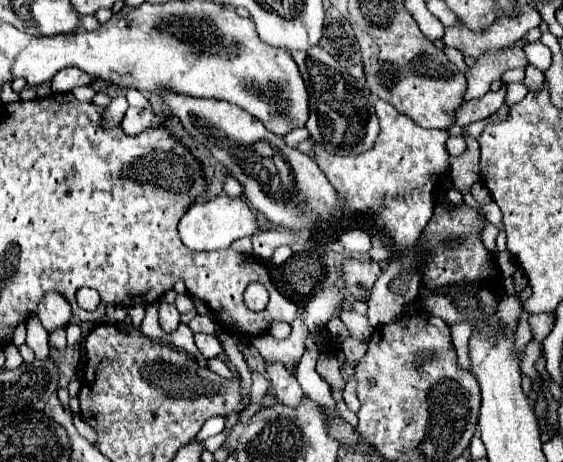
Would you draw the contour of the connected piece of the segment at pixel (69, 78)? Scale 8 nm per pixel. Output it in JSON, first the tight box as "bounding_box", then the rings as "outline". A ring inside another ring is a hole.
{"bounding_box":[52,68,96,94],"outline":[[[64,68],[60,70],[54,78],[52,78],[52,92],[60,94],[60,92],[70,92],[76,86],[92,86],[96,80],[90,78],[90,74],[78,70],[78,68]]]}

